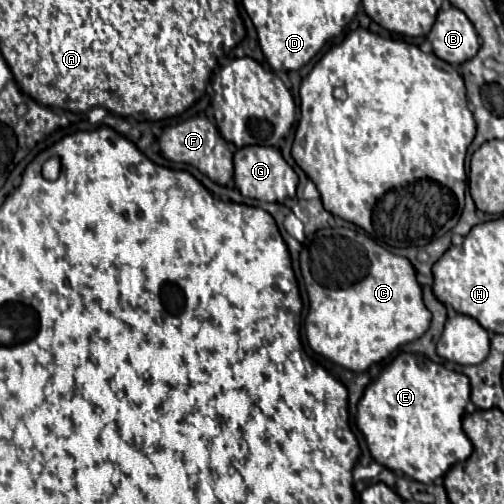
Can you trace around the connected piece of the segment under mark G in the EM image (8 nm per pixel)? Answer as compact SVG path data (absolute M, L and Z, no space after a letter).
M251 145L235 153L235 185L243 197L269 201L269 203L283 203L285 199L295 197L297 175L277 149Z

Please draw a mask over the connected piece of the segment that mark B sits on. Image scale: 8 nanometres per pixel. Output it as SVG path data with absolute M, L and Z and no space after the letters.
M457 7L439 11L427 39L433 45L433 53L451 65L461 65L473 59L479 49L479 35L475 27Z

